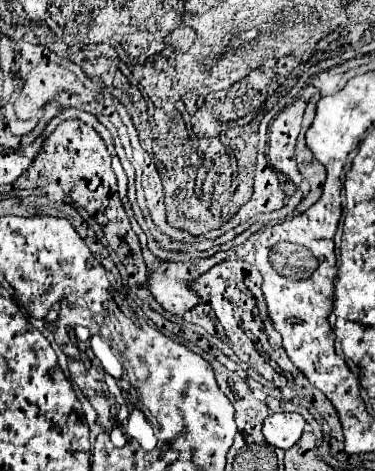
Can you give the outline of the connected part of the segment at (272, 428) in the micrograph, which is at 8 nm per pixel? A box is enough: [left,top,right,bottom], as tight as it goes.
[263,413,305,449]

